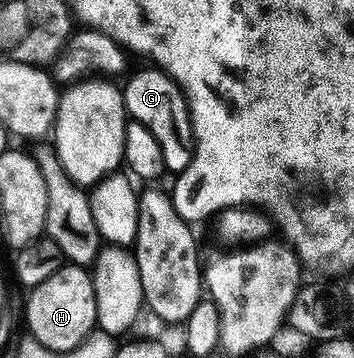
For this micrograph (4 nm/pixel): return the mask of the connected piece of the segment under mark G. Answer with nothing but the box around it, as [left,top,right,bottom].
[121,69,192,173]

